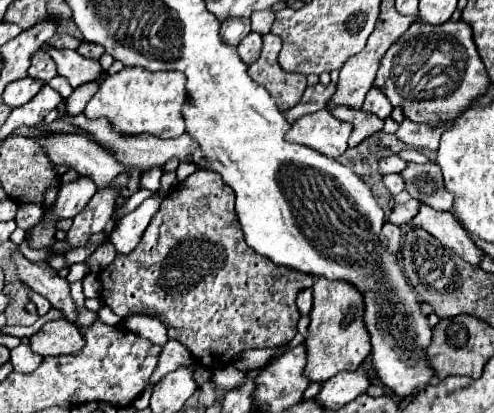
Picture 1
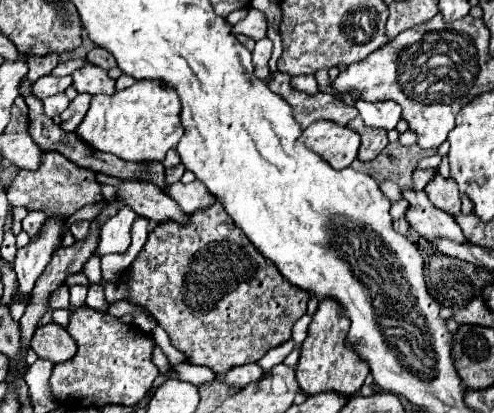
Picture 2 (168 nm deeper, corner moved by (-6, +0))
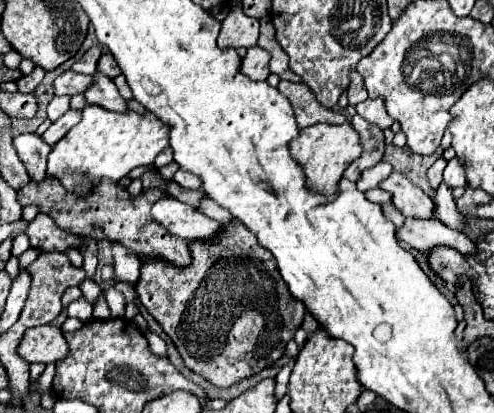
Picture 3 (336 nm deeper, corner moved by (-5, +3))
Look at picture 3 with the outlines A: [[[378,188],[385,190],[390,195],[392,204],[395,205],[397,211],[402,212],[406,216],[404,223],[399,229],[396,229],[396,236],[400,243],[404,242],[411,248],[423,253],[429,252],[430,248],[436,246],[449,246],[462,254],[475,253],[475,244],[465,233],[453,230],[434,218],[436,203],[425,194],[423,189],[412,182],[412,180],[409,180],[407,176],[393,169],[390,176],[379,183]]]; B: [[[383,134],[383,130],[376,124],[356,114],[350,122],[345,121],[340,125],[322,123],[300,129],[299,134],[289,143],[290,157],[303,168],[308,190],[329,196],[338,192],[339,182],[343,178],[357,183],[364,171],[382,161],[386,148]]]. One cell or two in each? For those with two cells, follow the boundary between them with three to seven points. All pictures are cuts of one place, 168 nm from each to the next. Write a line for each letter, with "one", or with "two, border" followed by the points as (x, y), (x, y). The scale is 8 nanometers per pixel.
A: two, border (406, 217), (420, 218), (433, 218)
B: two, border (350, 122), (359, 137), (361, 152), (344, 170), (344, 177)

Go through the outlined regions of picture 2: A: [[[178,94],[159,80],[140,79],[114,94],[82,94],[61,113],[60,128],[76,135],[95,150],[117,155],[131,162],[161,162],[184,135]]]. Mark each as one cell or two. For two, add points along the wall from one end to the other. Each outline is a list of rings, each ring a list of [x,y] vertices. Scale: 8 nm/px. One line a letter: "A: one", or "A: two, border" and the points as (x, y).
A: two, border (93, 96), (85, 114), (76, 131)

